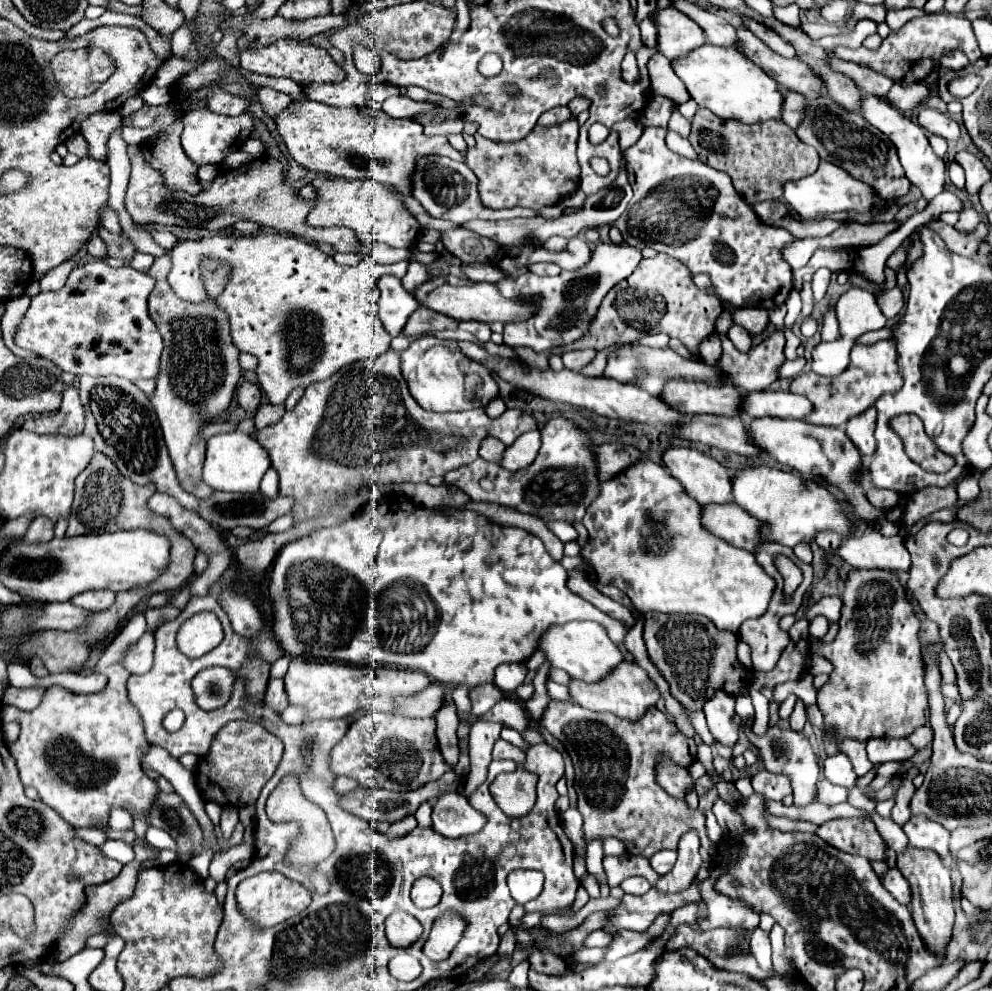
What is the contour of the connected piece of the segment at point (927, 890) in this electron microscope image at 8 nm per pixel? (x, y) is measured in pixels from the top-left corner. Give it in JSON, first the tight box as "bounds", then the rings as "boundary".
{"bounds":[895,849,953,955],"boundary":[[[905,849],[903,853],[897,855],[895,867],[903,873],[903,877],[911,883],[913,891],[913,903],[911,903],[911,913],[915,919],[915,925],[923,939],[927,939],[927,947],[931,951],[939,951],[939,955],[945,955],[947,943],[951,939],[951,929],[953,929],[953,891],[951,891],[951,871],[949,867],[941,861],[941,857],[931,851],[931,849]]]}

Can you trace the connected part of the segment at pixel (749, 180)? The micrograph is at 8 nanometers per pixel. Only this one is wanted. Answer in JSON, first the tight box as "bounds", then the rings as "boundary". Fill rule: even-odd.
{"bounds":[689,109,821,205],"boundary":[[[697,109],[689,141],[707,165],[725,171],[731,177],[733,187],[743,195],[743,199],[747,199],[749,205],[767,199],[779,199],[787,179],[813,175],[821,161],[821,157],[811,147],[807,147],[795,135],[795,131],[791,131],[791,127],[777,119],[743,125],[733,119],[719,119],[707,109]]]}

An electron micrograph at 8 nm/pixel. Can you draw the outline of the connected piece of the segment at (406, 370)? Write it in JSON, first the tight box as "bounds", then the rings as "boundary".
{"bounds":[401,335,499,413],"boundary":[[[425,335],[417,341],[413,341],[403,353],[401,353],[401,373],[409,385],[411,395],[415,401],[427,409],[443,413],[447,411],[446,401],[450,401],[450,411],[466,411],[475,407],[487,405],[493,397],[499,395],[497,381],[491,377],[491,371],[485,365],[479,365],[477,361],[467,359],[465,355],[459,355],[457,341],[443,341],[431,335]]]}

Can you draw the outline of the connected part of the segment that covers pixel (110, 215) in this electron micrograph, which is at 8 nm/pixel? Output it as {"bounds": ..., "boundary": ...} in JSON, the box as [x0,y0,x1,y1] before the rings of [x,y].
{"bounds":[101,207,121,233],"boundary":[[[107,207],[107,211],[103,211],[103,219],[101,219],[101,225],[111,231],[111,233],[121,233],[121,225],[119,225],[119,219],[117,219],[117,213]]]}

